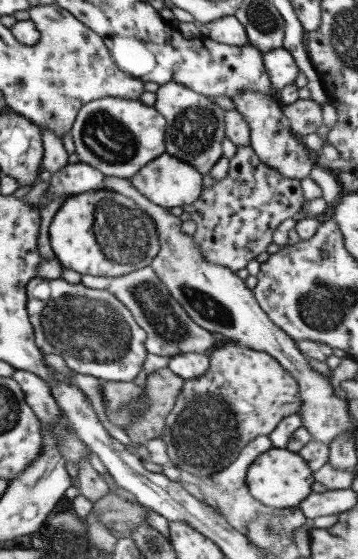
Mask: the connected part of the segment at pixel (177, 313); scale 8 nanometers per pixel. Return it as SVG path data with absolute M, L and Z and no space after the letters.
M151 266L116 277L83 275L80 283L87 288L111 292L130 310L137 324L147 334L145 346L148 353L162 357L172 357L179 353L209 354L221 344L213 337L213 332L205 330L189 318Z

